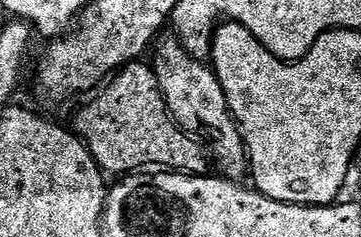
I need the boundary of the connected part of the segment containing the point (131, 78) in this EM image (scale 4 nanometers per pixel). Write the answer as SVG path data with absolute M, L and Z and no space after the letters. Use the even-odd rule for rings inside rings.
M131 63L124 65L119 72L113 74L109 84L93 98L95 101L91 105L84 106L79 111L73 128L81 137L82 142L89 147L94 161L103 174L133 175L139 171L149 170L151 167L157 167L162 171L177 171L195 175L209 174L212 169L212 161L207 150L205 148L202 150L198 146L201 144L174 122L174 116L170 114L170 109L166 105L164 95L158 86L157 75L154 74L154 70L149 64L142 64Z

